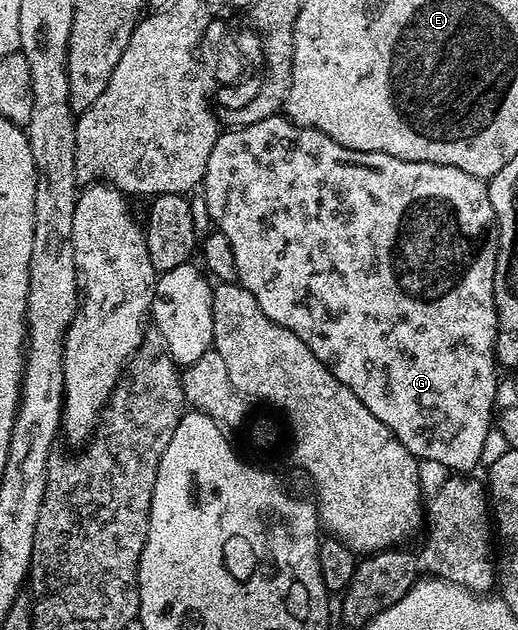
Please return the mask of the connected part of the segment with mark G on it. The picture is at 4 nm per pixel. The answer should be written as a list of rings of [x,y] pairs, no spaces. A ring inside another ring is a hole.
[[[286,116],[258,120],[258,124],[228,128],[225,131],[225,134],[223,131],[217,137],[214,148],[210,152],[210,161],[206,164],[206,176],[202,183],[202,191],[204,190],[204,206],[208,209],[209,216],[212,217],[213,223],[211,225],[220,230],[222,236],[226,236],[226,240],[230,240],[230,249],[234,251],[236,282],[244,286],[246,292],[250,292],[250,296],[254,296],[254,300],[258,300],[258,308],[262,308],[262,312],[266,312],[266,316],[270,316],[270,320],[274,320],[274,324],[278,324],[282,328],[290,328],[290,332],[294,332],[294,336],[298,336],[298,340],[302,340],[306,344],[306,348],[310,348],[310,352],[314,352],[314,356],[318,356],[320,363],[338,380],[342,380],[342,384],[346,384],[346,388],[350,388],[350,392],[354,392],[354,396],[358,396],[358,400],[362,400],[362,404],[366,404],[366,408],[370,408],[370,412],[374,412],[374,416],[378,416],[378,420],[382,420],[382,424],[386,424],[386,428],[390,428],[390,432],[394,432],[394,436],[398,436],[400,443],[416,459],[420,462],[438,460],[438,464],[442,464],[450,472],[472,472],[472,469],[477,469],[480,466],[479,456],[482,451],[482,444],[485,443],[488,430],[494,426],[492,405],[496,402],[496,370],[498,371],[496,305],[494,304],[496,235],[494,233],[494,215],[485,179],[470,176],[453,166],[443,166],[433,162],[407,162],[406,160],[398,160],[394,156],[386,156],[382,152],[347,150],[342,144],[330,140],[330,136],[326,136],[314,128],[299,126],[297,122],[291,122]]]

